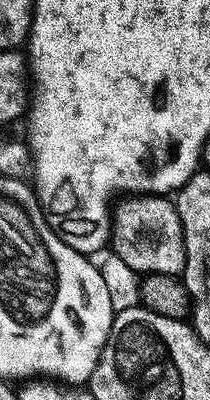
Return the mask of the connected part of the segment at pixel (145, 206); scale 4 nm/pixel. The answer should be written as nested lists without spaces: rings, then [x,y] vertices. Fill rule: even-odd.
[[[126,194],[113,205],[109,247],[137,274],[181,277],[186,261],[177,203],[162,194]]]

